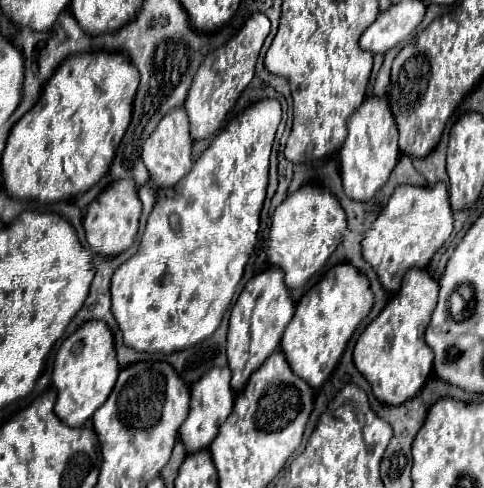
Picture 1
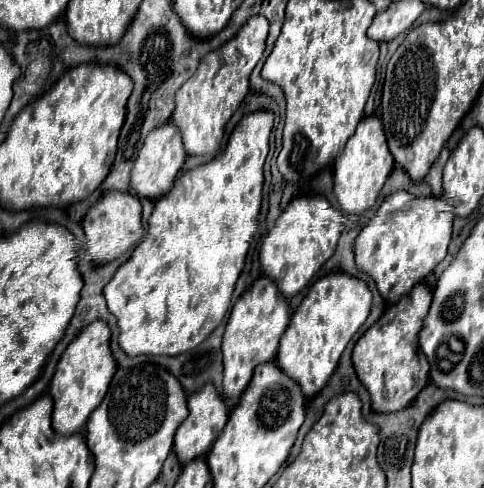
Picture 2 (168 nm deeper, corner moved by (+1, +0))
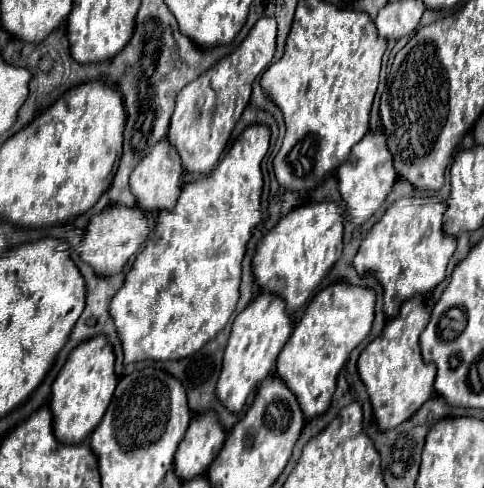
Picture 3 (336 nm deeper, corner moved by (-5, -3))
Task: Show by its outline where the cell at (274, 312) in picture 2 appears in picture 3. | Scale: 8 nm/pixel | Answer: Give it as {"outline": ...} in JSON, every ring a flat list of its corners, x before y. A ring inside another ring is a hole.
{"outline":[[262,293,254,301,250,301,250,305,242,313,236,315,232,323,232,335,224,351,222,373,216,385,216,393,220,401,232,413,238,413,246,405,246,399,254,391,254,387,272,373,272,369,276,367,276,357,290,339,290,333,292,333,292,323,284,309,282,297,278,295]]}

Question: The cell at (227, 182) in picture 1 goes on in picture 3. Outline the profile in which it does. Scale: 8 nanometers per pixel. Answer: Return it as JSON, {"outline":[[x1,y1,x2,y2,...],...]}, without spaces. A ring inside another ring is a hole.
{"outline":[[250,125,242,131,242,135,236,139,236,143,230,147,230,151,224,155,224,159,220,161,220,165,206,177,190,181,184,185,182,195,178,199,178,205,172,211,160,211,158,213,158,223,156,229,152,231,152,235,146,241,146,247,140,251,140,255,136,257,132,269,126,273,124,277,124,285,116,291,116,295,110,301,110,315,116,323,120,341,122,341,122,349,124,349,124,363,132,363,132,361,144,361,144,359,158,359,158,361,176,361,176,359,184,359,192,353,196,353,198,349,202,349,208,341,212,341,218,331,228,323,230,315,236,309,238,303,238,289,240,289,240,279,242,279,242,259,246,253,246,245,252,237,252,229,260,223,260,195,262,195,262,169,260,163,264,159,264,155,268,153,270,147,270,129,266,125]]}

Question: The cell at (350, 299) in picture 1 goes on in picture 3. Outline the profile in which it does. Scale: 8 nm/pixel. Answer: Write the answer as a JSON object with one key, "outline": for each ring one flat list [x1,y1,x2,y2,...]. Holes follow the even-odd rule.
{"outline":[[344,281,334,283,314,295,300,323,294,327,290,341,278,355,276,373,298,397,298,403,308,419,322,415,328,409,340,369,372,329,374,305,376,295,372,289]]}

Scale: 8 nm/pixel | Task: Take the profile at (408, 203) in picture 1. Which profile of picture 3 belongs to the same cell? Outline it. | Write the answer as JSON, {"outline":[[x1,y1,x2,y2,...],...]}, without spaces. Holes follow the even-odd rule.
{"outline":[[402,197,394,201,380,221,364,237,354,267,358,273,374,275,384,289,384,313,394,317,402,303,414,293,428,293,446,277,446,265,456,251,456,237,444,233,442,215,446,203,420,197]]}

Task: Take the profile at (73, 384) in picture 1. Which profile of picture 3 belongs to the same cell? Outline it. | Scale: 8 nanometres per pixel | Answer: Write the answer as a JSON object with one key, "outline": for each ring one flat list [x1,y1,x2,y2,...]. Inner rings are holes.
{"outline":[[96,335,84,343,80,343,68,357,66,365,58,373,52,383,52,401,50,409,54,413,54,433,62,443,82,443,94,427,100,423,106,407,116,389,116,373,114,373,114,353,106,339,106,335]]}

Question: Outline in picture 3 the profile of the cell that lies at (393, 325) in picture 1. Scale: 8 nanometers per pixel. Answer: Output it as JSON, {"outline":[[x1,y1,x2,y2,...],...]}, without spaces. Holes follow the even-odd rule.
{"outline":[[422,295,410,297,402,307,400,313,386,321,382,333,362,351,358,359,358,375,364,381,374,417,380,431,388,431,398,427,400,423,408,421,420,407,426,403,434,393,434,377,436,369,434,363,424,363,418,347,418,337,430,321,430,311]]}

